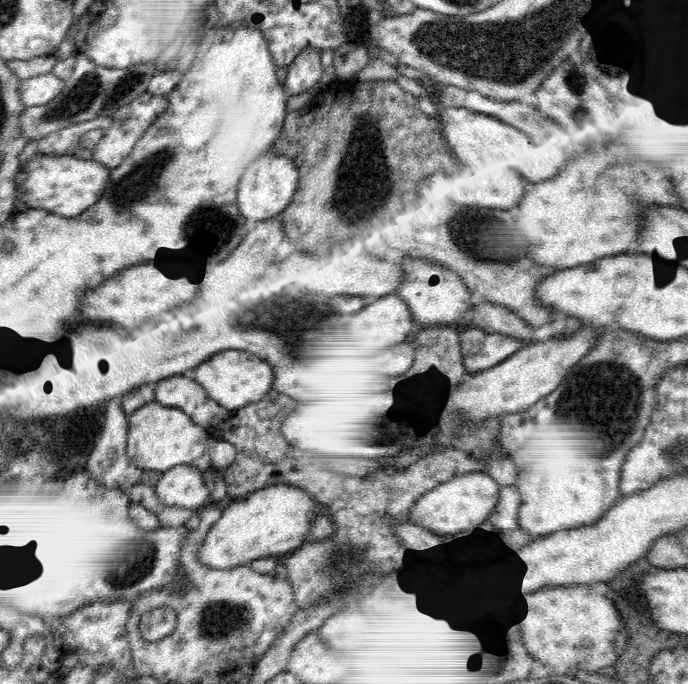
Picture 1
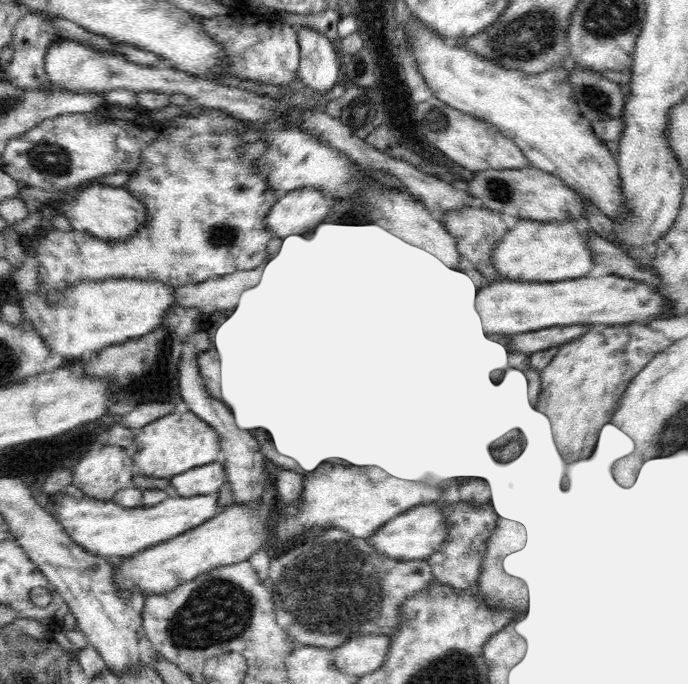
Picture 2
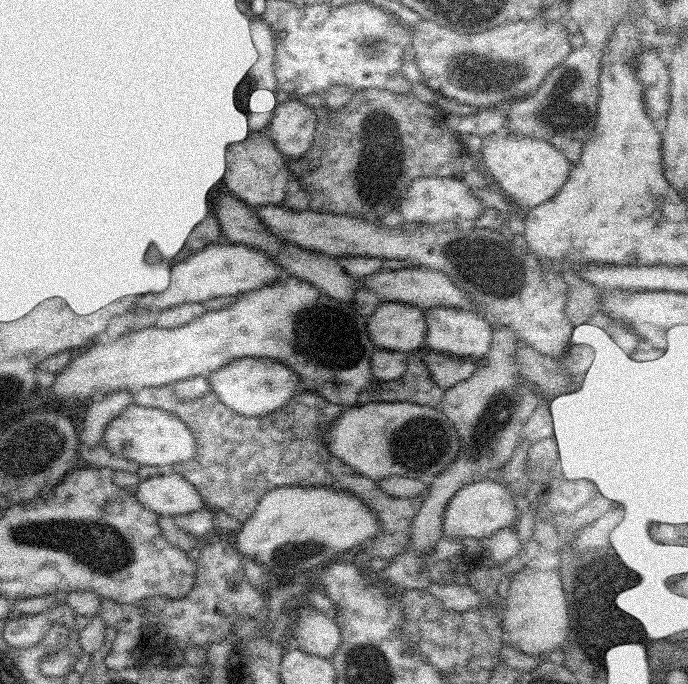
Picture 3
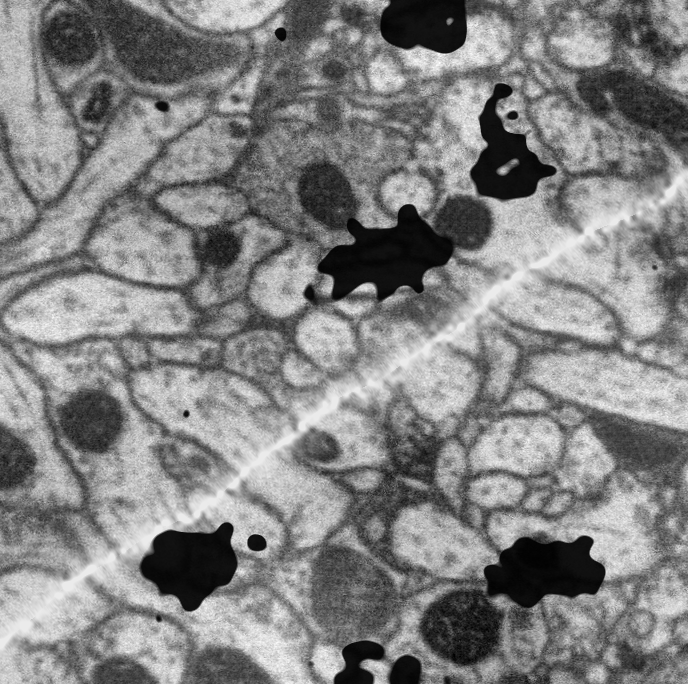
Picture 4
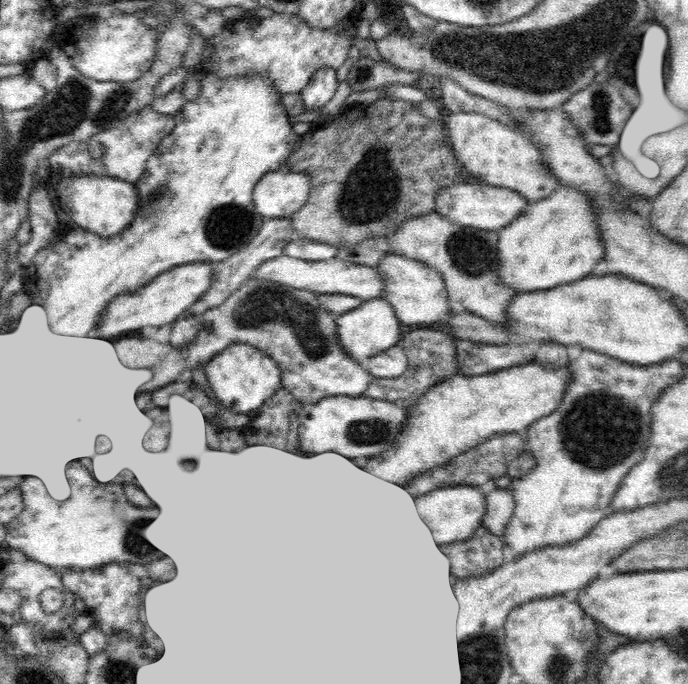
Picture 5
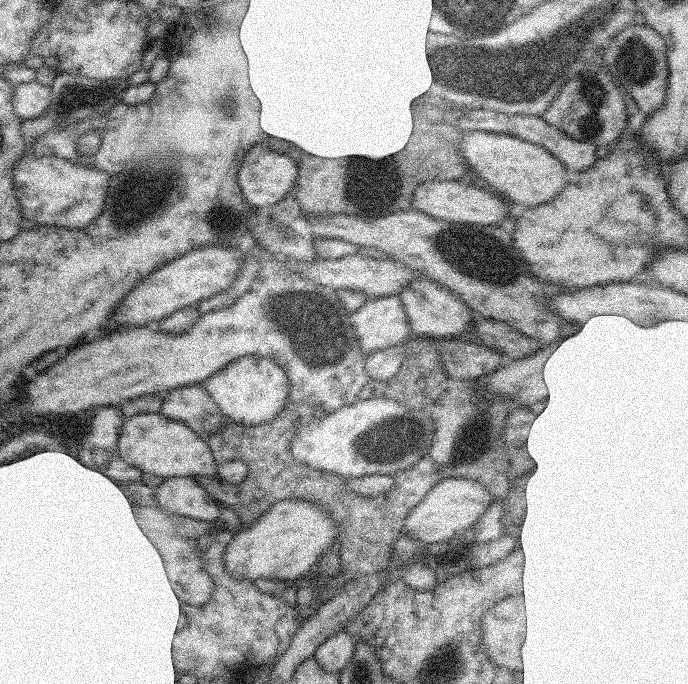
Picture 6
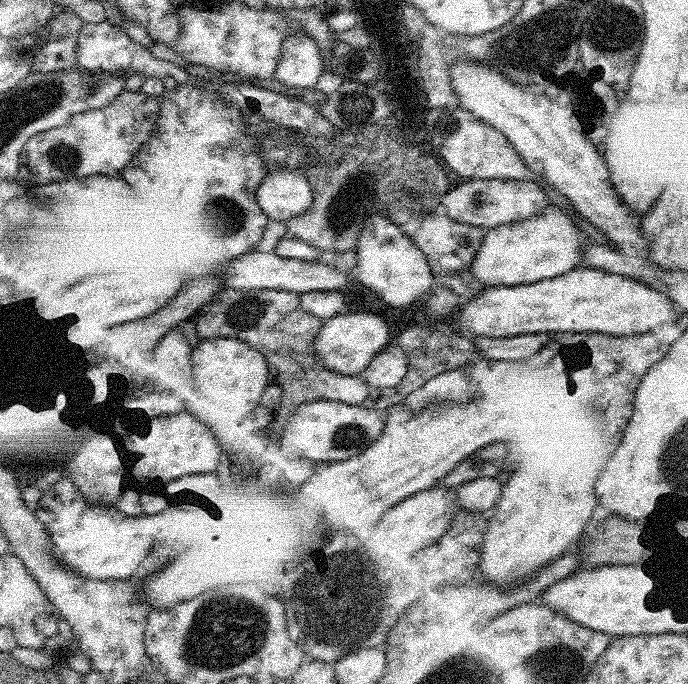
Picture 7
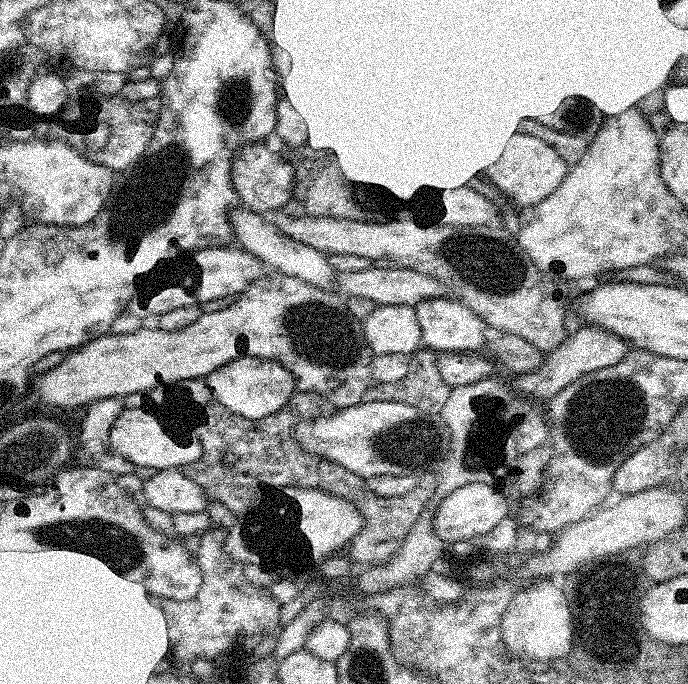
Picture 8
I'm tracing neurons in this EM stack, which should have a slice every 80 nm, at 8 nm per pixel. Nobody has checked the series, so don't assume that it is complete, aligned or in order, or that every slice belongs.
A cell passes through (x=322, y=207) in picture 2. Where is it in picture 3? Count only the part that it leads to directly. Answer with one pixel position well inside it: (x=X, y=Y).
(x=253, y=171)

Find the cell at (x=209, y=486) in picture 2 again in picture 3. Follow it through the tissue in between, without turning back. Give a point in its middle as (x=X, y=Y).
(x=170, y=494)

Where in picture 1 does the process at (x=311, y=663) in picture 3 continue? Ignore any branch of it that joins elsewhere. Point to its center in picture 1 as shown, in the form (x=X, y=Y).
(x=310, y=660)

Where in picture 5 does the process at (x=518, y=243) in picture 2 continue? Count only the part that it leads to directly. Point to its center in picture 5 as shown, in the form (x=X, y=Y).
(x=555, y=241)

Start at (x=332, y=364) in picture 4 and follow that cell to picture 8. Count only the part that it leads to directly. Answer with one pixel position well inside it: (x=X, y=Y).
(x=394, y=330)

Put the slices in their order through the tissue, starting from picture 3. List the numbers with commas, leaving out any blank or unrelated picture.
3, 8, 6, 1, 5, 4, 7, 2

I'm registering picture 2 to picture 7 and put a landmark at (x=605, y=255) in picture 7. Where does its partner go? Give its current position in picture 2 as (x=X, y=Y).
(x=626, y=260)

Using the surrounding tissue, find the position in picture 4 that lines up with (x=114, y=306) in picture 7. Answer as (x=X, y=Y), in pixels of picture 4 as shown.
(x=558, y=316)

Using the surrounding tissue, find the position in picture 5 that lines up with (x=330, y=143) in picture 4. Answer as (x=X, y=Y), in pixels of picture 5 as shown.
(x=366, y=143)

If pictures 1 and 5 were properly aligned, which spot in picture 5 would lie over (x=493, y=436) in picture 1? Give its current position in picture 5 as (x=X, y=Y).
(x=486, y=445)

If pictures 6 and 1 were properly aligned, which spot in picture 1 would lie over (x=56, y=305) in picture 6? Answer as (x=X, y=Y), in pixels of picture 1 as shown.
(x=37, y=290)

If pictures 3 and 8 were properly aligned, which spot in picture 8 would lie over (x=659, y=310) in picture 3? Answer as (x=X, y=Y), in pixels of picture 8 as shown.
(x=659, y=310)

